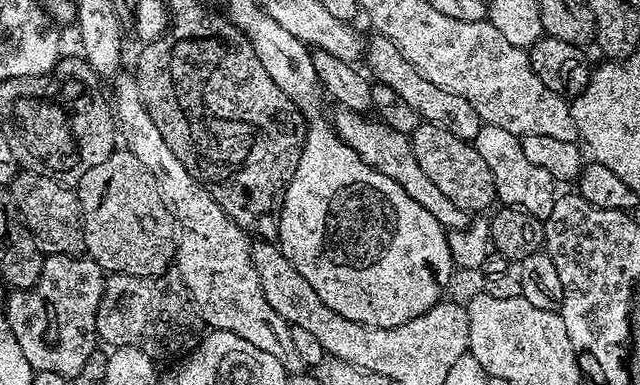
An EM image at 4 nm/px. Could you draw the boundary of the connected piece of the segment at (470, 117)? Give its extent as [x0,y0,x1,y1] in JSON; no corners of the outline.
[366,36,482,143]

